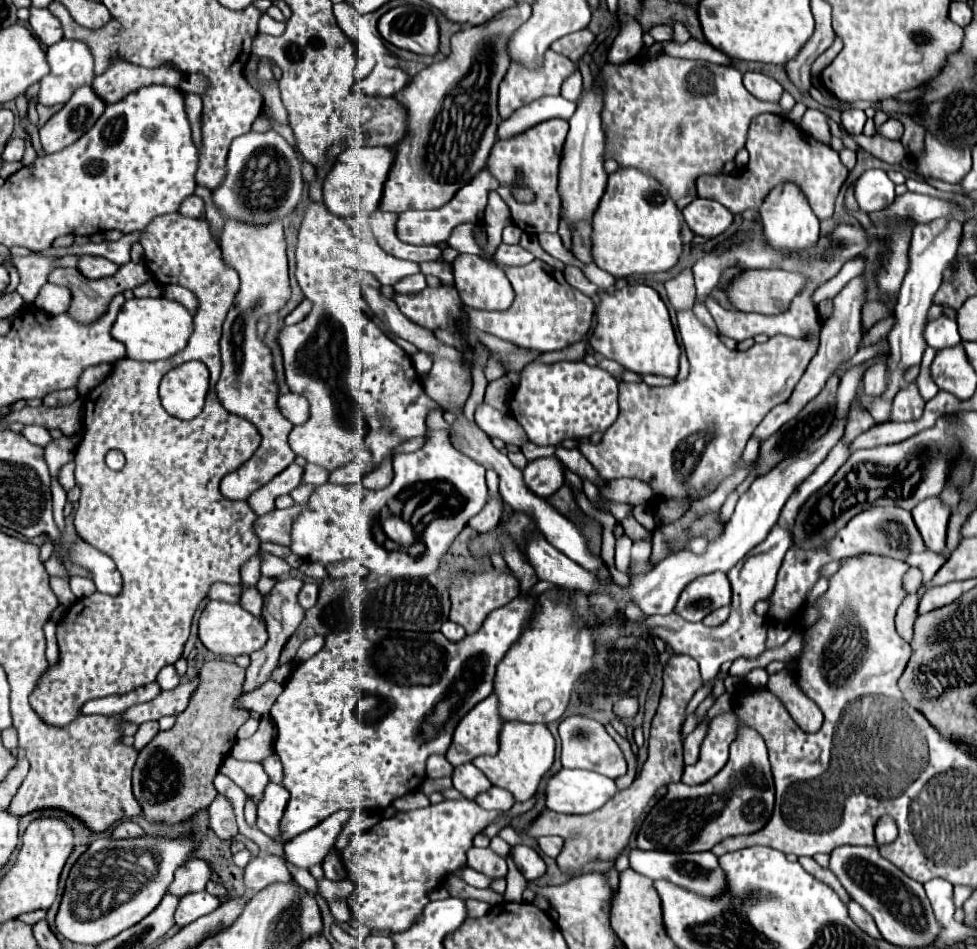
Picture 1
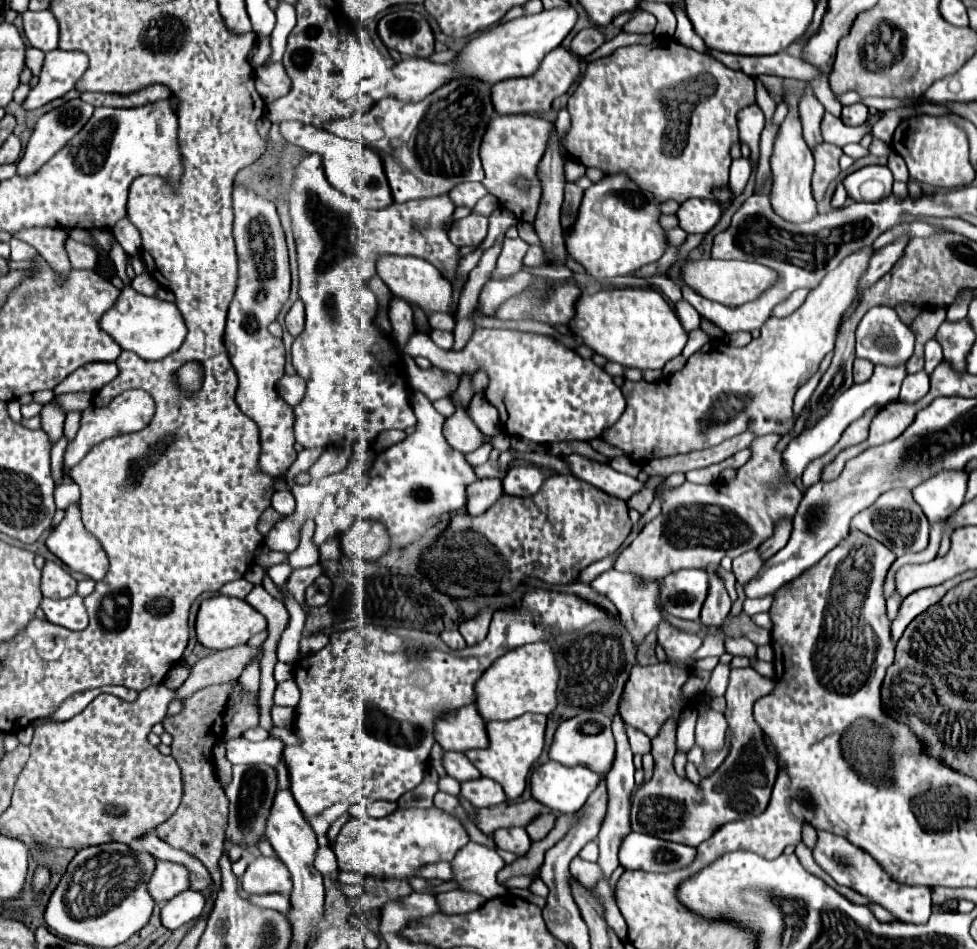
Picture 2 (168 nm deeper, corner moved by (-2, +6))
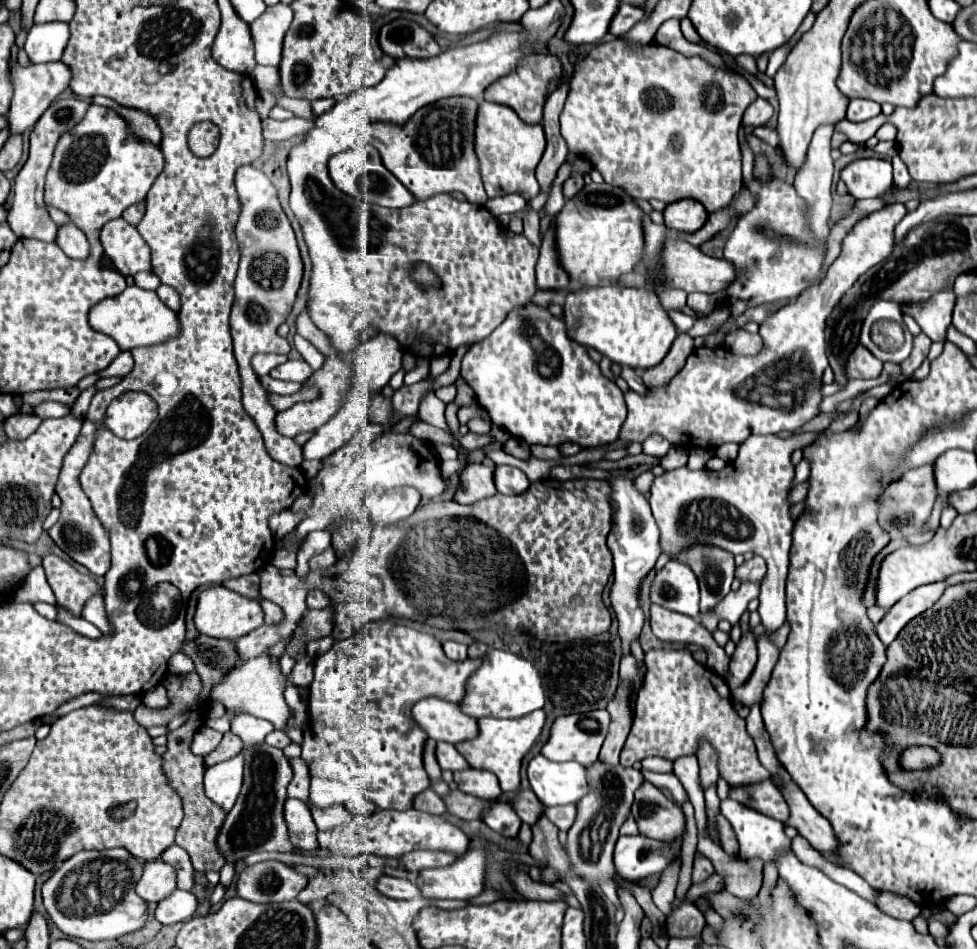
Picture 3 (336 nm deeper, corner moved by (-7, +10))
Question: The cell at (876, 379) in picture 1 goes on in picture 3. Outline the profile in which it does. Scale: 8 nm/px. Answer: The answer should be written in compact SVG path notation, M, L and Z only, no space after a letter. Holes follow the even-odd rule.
M858 344L858 348L854 348L854 352L846 362L846 376L868 380L868 378L878 378L880 372L882 372L882 362L868 348Z

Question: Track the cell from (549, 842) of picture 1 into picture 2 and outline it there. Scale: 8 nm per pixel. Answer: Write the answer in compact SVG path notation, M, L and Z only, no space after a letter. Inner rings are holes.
M543 814L543 816L537 816L525 830L529 834L531 840L543 840L555 826L555 818L551 814Z

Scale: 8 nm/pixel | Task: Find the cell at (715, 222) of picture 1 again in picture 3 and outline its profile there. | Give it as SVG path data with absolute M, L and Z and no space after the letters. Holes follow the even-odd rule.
M690 198L676 200L674 204L668 204L662 214L664 214L666 228L686 232L686 234L700 230L708 218L706 208Z

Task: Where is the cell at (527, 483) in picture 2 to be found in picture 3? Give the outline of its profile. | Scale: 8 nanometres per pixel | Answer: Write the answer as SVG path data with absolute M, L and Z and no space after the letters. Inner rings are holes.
M496 466L494 484L500 494L522 494L530 486L526 474L514 466Z

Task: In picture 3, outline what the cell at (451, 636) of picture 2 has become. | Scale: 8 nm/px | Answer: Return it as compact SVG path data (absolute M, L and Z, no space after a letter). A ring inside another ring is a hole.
M448 640L448 642L442 644L442 648L444 648L444 654L446 654L450 660L466 660L466 650L468 650L468 646Z

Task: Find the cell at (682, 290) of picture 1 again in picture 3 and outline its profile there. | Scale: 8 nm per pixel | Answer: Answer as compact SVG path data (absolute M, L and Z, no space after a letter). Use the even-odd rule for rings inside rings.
M672 310L672 312L668 312L668 316L670 316L670 320L674 320L674 326L678 328L678 332L686 332L694 324L694 320L688 314L684 314L684 312L674 312Z

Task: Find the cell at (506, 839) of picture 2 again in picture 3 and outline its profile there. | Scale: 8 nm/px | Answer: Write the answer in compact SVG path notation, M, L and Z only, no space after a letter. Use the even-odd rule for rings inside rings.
M508 802L494 804L494 808L490 808L490 812L486 812L486 816L482 816L482 822L506 838L518 836L520 818L516 816L516 812L512 810L512 806Z

